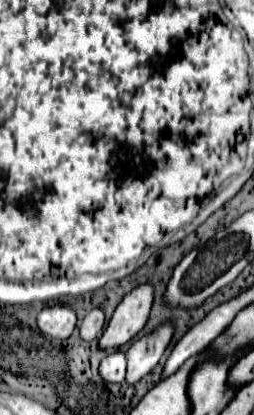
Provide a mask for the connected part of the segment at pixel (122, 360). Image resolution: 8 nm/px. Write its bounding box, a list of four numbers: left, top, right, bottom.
[100,351,126,383]

